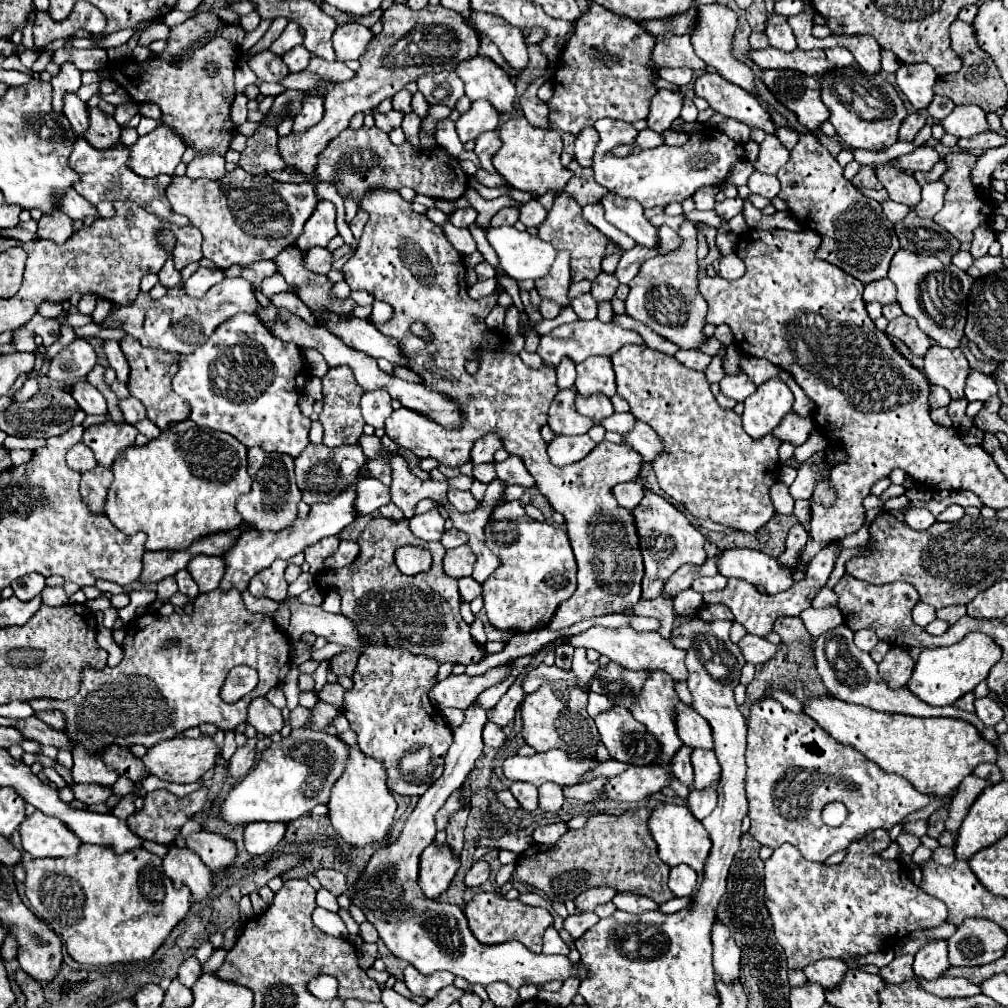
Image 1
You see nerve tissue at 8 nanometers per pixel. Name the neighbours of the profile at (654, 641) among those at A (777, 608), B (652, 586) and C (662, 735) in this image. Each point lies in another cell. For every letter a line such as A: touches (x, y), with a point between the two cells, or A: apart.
A: apart
B: apart
C: touches (664, 672)

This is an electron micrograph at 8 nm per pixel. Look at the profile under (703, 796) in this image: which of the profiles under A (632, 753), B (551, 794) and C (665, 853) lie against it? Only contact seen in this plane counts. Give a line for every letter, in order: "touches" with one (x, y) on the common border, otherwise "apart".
A: apart
B: apart
C: touches (692, 814)

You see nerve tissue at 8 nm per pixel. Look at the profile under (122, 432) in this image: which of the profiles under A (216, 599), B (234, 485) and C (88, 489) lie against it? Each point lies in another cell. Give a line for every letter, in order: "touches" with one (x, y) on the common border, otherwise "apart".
A: apart
B: touches (121, 455)
C: touches (103, 467)

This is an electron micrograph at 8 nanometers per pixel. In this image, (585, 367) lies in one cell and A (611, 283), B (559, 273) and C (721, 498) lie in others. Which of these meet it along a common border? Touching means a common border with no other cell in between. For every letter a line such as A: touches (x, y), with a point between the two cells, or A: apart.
A: apart
B: apart
C: touches (614, 374)

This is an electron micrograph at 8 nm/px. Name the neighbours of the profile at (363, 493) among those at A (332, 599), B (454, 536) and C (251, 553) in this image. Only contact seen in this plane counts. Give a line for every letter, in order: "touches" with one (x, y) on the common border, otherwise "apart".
A: apart
B: apart
C: touches (353, 500)

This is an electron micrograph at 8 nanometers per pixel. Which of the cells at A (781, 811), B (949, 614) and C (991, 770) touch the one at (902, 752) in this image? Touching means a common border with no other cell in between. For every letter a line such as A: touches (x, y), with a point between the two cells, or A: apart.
A: touches (866, 756)
B: apart
C: touches (982, 763)

